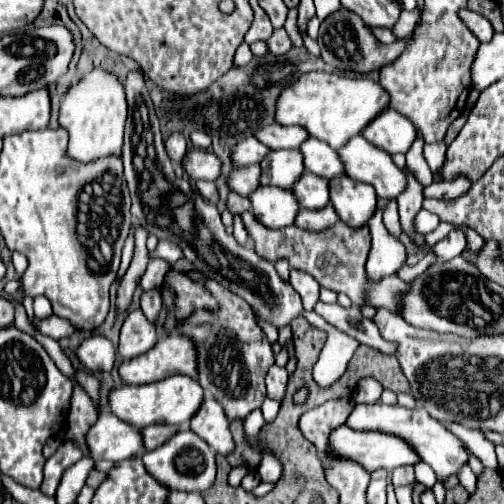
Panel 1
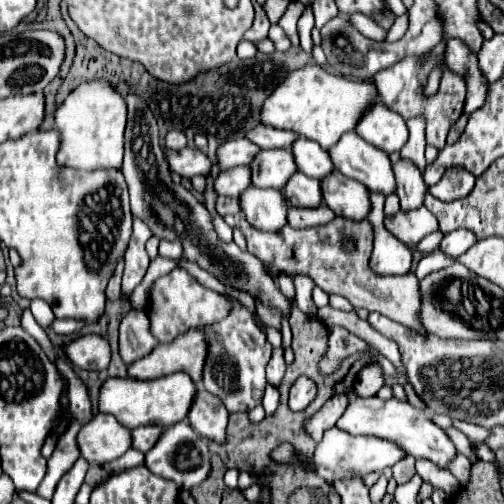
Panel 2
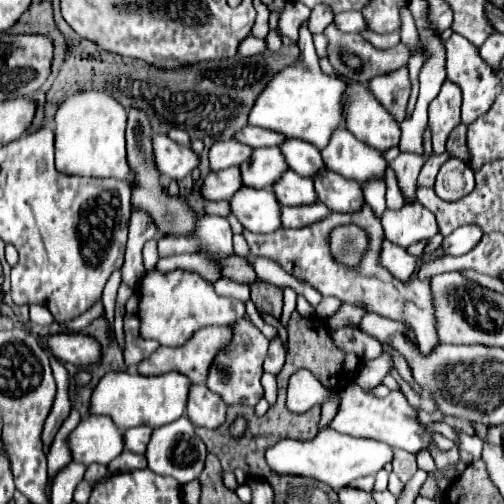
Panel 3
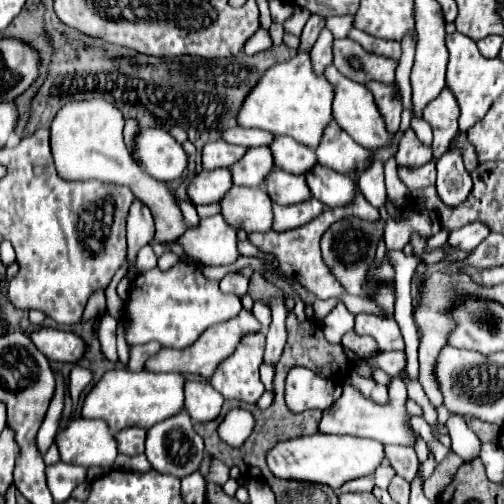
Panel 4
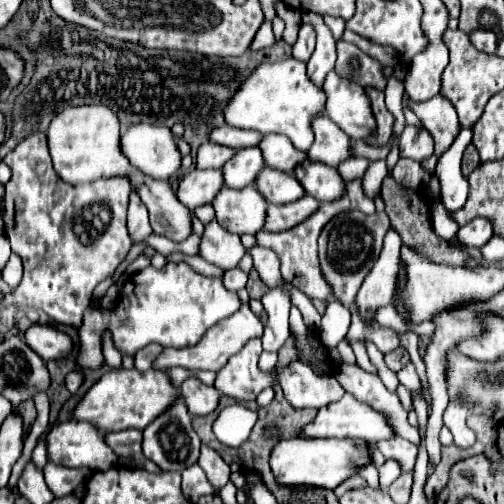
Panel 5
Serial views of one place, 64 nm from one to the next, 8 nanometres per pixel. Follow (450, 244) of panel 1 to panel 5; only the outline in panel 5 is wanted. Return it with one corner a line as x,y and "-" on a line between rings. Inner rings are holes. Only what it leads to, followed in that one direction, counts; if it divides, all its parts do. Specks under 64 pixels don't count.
474,218
472,222
464,224
456,232
456,242
466,248
480,248
484,246
492,236
492,224
488,218

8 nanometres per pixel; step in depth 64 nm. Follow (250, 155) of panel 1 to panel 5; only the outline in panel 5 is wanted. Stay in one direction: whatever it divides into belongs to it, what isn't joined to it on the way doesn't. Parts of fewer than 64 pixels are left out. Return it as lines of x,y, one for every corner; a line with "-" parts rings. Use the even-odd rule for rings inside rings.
206,142
206,144
202,144
200,150
198,150
196,168
202,168
202,170
204,170
204,168
222,168
234,154
236,154
234,148

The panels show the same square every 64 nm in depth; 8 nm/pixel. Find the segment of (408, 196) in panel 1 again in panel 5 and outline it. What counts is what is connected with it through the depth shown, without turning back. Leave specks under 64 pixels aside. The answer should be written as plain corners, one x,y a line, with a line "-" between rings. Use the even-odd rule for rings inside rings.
406,126
400,136
400,158
410,160
426,160
434,152
434,140
428,130
418,130
414,126

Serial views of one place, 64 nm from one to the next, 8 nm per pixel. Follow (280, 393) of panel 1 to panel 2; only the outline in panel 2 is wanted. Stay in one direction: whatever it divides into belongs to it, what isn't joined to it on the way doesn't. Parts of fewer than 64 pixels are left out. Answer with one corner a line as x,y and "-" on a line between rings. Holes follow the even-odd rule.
274,350
268,366
266,366
266,380
270,386
278,388
282,378
284,378
284,372
286,372
286,362
284,362
284,356
282,356
282,350

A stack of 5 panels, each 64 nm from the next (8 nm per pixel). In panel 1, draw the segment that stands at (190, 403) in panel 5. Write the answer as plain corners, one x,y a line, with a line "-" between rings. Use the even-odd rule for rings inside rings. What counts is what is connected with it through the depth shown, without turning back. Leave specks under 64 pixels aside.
206,398
198,414
190,420
190,430
198,434
216,454
228,456
234,452
234,438
224,408
214,398

